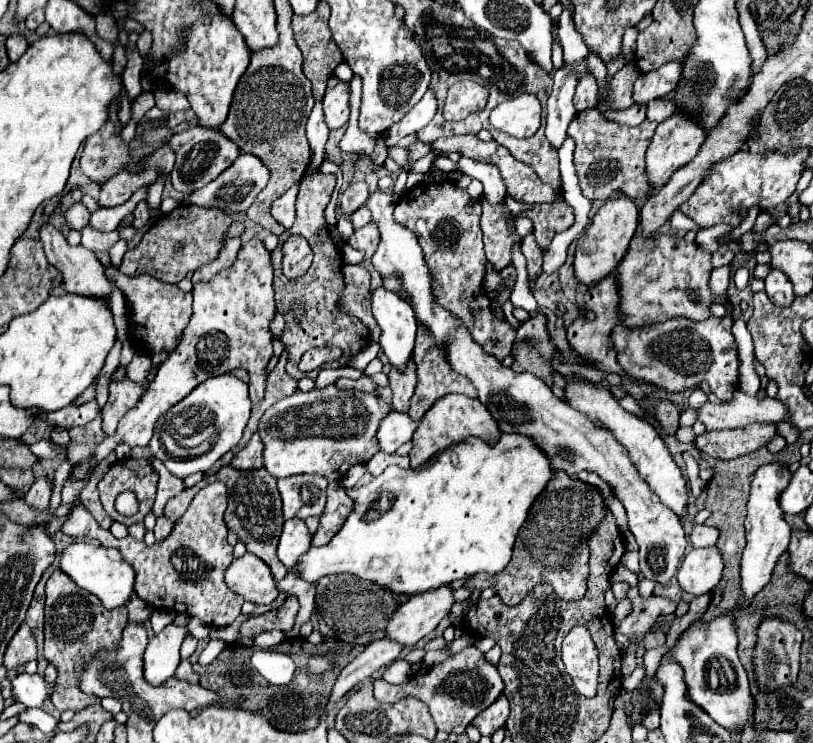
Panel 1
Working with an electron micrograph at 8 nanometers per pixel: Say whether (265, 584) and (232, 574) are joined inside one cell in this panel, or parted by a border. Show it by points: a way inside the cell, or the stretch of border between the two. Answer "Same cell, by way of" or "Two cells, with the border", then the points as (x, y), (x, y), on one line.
Same cell, by way of (252, 579)

